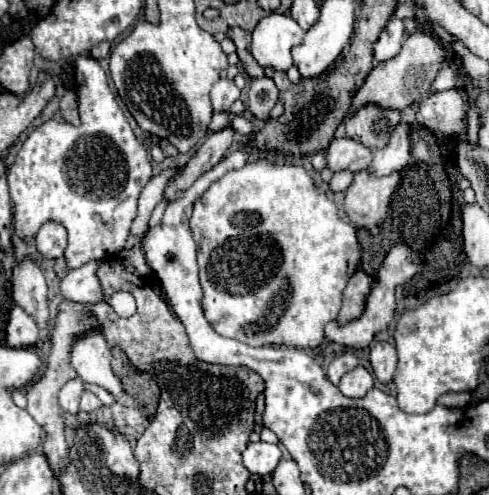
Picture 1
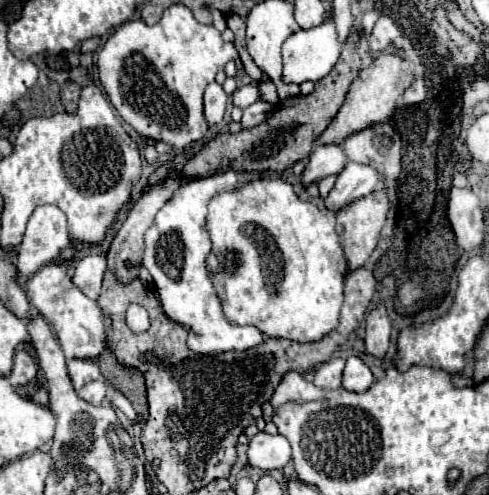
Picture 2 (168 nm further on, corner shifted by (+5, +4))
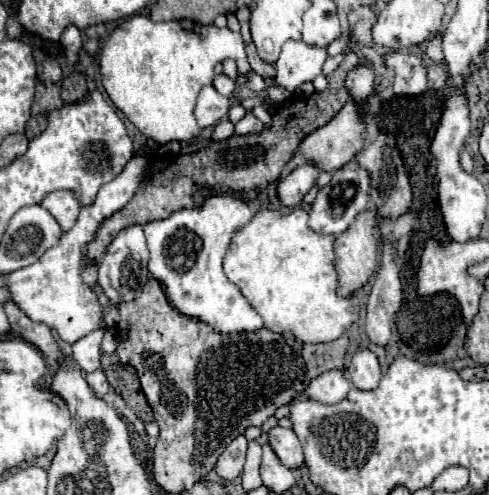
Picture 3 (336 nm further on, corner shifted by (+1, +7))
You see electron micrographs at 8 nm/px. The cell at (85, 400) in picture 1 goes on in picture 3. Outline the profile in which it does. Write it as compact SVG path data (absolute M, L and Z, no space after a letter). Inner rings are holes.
M102 370L86 374L86 382L88 382L88 386L90 386L98 396L104 396L104 394L110 390L110 384L108 384L108 380L106 380L106 376L104 376Z

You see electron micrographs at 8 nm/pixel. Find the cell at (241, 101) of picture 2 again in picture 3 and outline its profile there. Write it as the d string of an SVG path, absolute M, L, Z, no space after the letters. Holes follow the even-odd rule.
M288 40L276 60L276 84L294 92L300 84L320 76L328 54L324 48Z

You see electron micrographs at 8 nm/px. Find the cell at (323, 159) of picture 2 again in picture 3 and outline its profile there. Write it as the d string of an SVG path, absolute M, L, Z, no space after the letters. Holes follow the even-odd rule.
M304 164L300 168L294 168L286 178L282 178L276 186L276 198L282 206L292 208L302 202L304 194L316 184L316 178L320 174L320 168L314 164Z

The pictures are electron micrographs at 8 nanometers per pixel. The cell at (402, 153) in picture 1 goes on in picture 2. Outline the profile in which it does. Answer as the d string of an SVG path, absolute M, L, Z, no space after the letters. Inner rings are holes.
M350 161L338 175L338 181L324 203L328 209L338 211L350 201L370 195L374 189L378 189L382 181L384 181L384 175L378 169L366 167L364 163Z

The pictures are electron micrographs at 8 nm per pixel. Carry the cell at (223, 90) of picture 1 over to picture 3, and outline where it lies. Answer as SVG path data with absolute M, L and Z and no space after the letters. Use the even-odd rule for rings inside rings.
M212 84L204 86L196 98L196 108L194 108L198 126L208 128L218 124L220 120L226 120L228 108L230 108L230 100L226 96L222 96Z

